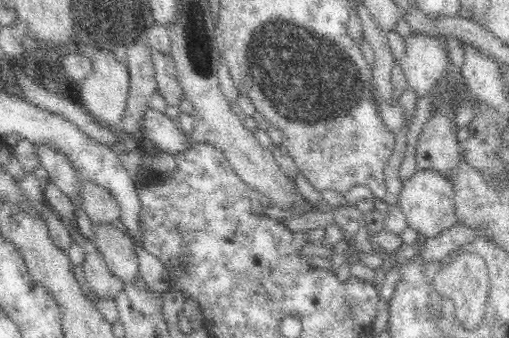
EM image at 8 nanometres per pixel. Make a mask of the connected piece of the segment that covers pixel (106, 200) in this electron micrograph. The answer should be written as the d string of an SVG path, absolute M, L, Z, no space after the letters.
M81 181L81 205L91 222L108 224L121 218L120 204L106 188L92 181Z

